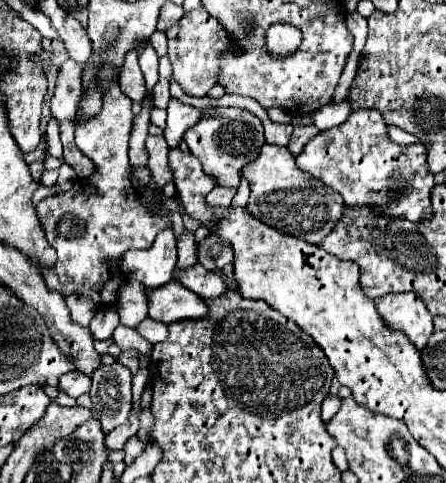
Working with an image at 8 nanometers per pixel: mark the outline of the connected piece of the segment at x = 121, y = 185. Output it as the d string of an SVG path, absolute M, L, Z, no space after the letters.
M111 68L99 72L103 108L95 118L75 128L75 144L95 164L95 172L89 178L77 178L67 192L59 192L37 204L39 222L47 242L57 252L57 262L53 266L43 266L31 260L51 292L59 292L61 296L89 296L99 308L109 308L117 302L123 284L119 264L125 252L151 246L159 232L171 228L169 216L151 214L143 206L129 180L131 164L127 158L127 144L133 128L133 112L131 100L121 92L117 78L119 74Z

